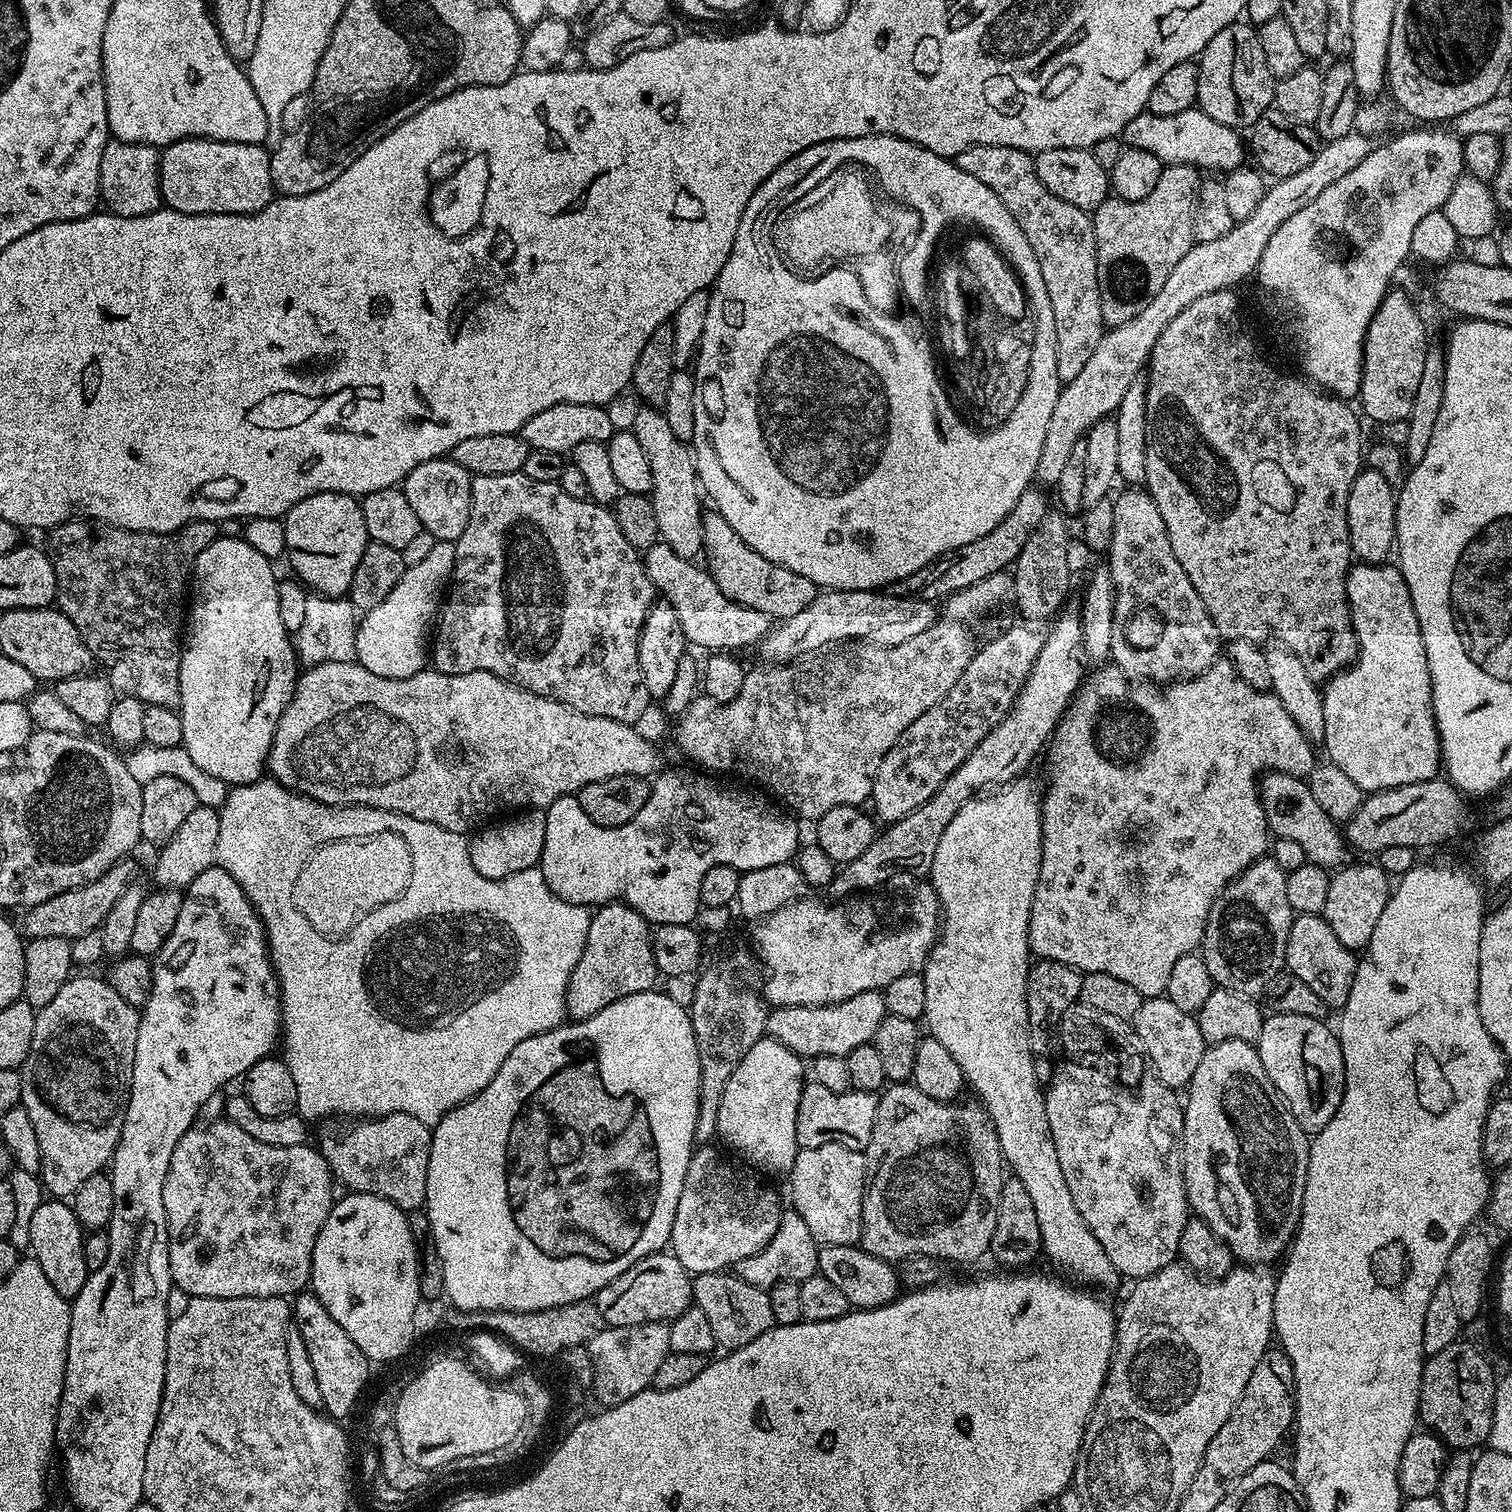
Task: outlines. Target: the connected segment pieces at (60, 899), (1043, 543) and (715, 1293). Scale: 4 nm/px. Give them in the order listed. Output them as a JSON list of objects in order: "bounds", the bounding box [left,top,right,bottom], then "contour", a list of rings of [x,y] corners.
[{"bounds":[18,859,136,942],"contour":[[[131,859],[119,860],[102,878],[98,878],[89,884],[78,886],[74,890],[66,890],[54,898],[46,898],[38,906],[27,909],[24,916],[18,920],[18,928],[28,940],[34,938],[62,938],[69,942],[77,940],[82,934],[90,934],[101,927],[106,914],[113,909],[114,902],[118,901],[122,892],[134,882],[132,876],[136,868],[131,864]]]},{"bounds":[1010,510,1074,622],"contour":[[[1050,510],[1042,518],[1042,522],[1034,530],[1034,534],[1030,534],[1030,538],[1026,542],[1026,546],[1022,546],[1022,550],[1018,554],[1014,571],[1016,573],[1010,576],[1010,588],[1016,591],[1016,608],[1020,611],[1019,619],[1024,622],[1036,622],[1032,620],[1051,621],[1065,607],[1064,599],[1068,596],[1068,587],[1072,584],[1074,573],[1070,565],[1068,565],[1068,546],[1070,543],[1070,535],[1068,536],[1068,520],[1069,517],[1060,510]]]},{"bounds":[692,1270,774,1350],"contour":[[[728,1270],[696,1276],[692,1281],[692,1302],[702,1310],[702,1314],[706,1314],[716,1343],[724,1350],[741,1348],[754,1342],[754,1338],[766,1334],[766,1330],[774,1324],[767,1291],[750,1286],[750,1282]]]}]

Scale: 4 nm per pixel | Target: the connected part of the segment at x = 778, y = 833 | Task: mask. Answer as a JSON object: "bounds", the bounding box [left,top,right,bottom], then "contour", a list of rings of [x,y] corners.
{"bounds":[538,768,801,926],"contour":[[[688,768],[661,771],[651,781],[646,806],[642,806],[642,810],[638,810],[630,822],[617,828],[598,826],[598,822],[594,822],[594,818],[582,810],[575,795],[563,796],[549,804],[544,812],[546,842],[542,846],[538,865],[542,870],[542,878],[546,878],[546,886],[550,886],[555,896],[571,904],[628,904],[638,910],[638,914],[642,914],[642,918],[646,918],[652,926],[692,924],[696,911],[702,908],[702,877],[706,870],[710,870],[710,866],[725,864],[734,866],[739,872],[762,870],[762,866],[787,864],[800,851],[801,825],[787,811],[777,807],[767,795],[751,787],[735,788],[732,784],[723,784],[720,781],[723,779]]]}

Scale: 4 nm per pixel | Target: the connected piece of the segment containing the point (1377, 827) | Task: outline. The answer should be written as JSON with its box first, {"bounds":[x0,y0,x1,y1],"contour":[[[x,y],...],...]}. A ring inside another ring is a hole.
{"bounds":[1344,778,1468,854],"contour":[[[1444,778],[1373,792],[1365,795],[1362,806],[1346,822],[1344,838],[1355,851],[1357,848],[1372,854],[1390,850],[1390,846],[1406,846],[1413,850],[1432,848],[1454,839],[1467,822],[1468,808],[1463,799],[1460,790]]]}

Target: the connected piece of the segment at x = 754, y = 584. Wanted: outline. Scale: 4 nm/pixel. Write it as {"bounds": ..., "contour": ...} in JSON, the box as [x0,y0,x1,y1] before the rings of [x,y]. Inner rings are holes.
{"bounds":[703,510,818,621],"contour":[[[709,510],[703,513],[703,532],[704,556],[708,559],[706,567],[711,572],[714,582],[718,582],[718,590],[722,590],[728,600],[758,610],[777,621],[801,613],[815,600],[818,588],[810,582],[810,578],[794,574],[794,570],[762,558],[758,550],[746,546],[746,542],[742,542],[742,538],[734,534],[734,526],[730,526],[730,522],[726,522],[720,512]]]}

